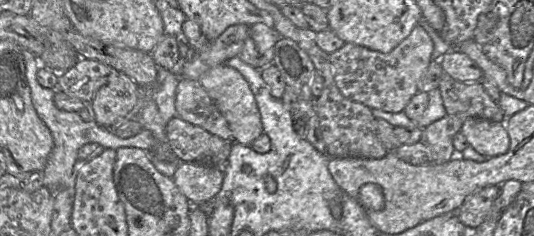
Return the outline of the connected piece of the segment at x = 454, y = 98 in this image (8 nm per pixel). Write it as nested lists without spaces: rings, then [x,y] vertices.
[[[442,70],[438,89],[446,114],[463,120],[470,117],[505,123],[506,117],[478,82],[461,82],[453,79]]]

